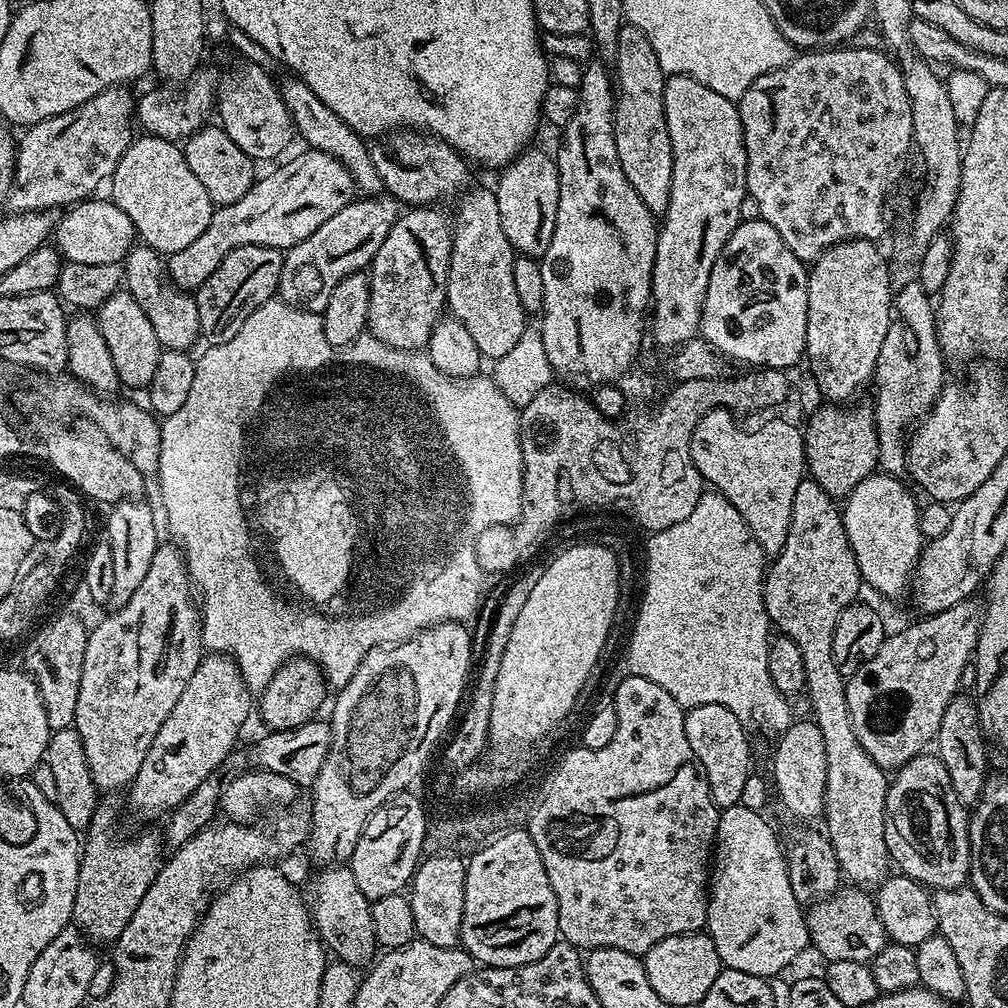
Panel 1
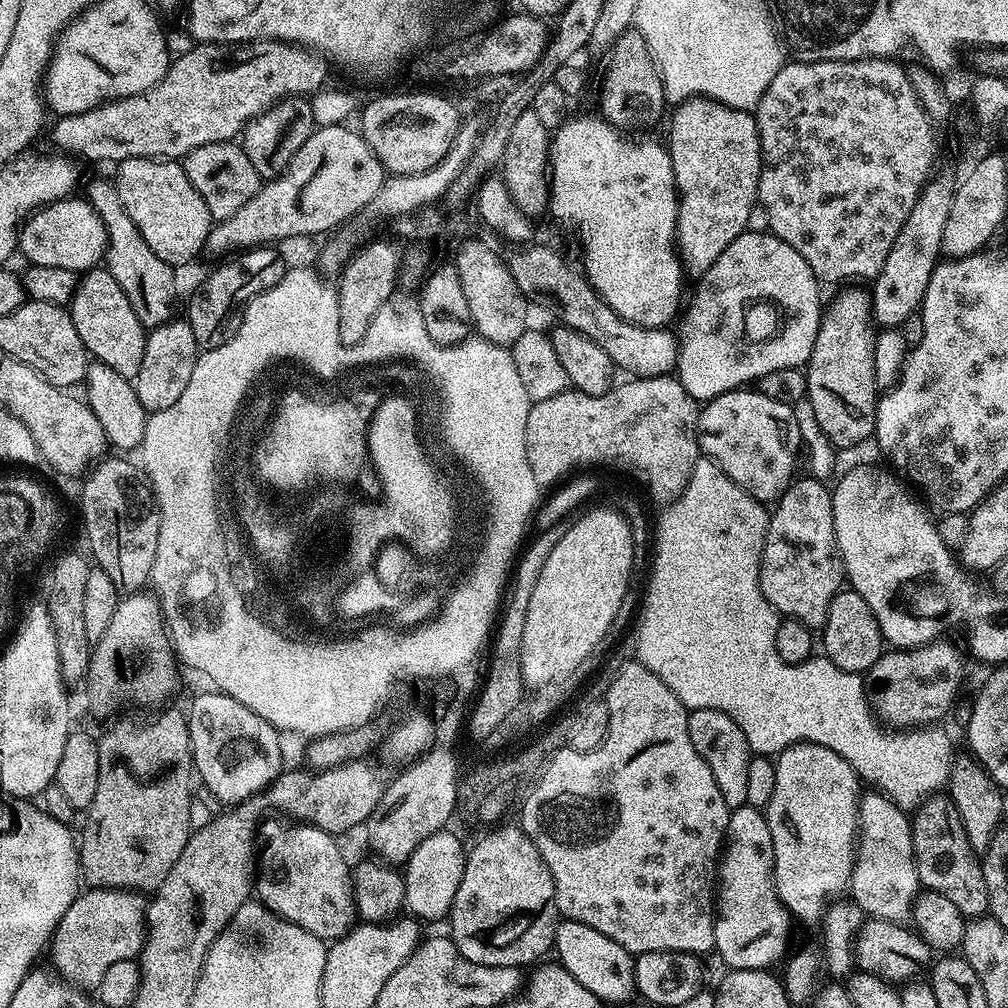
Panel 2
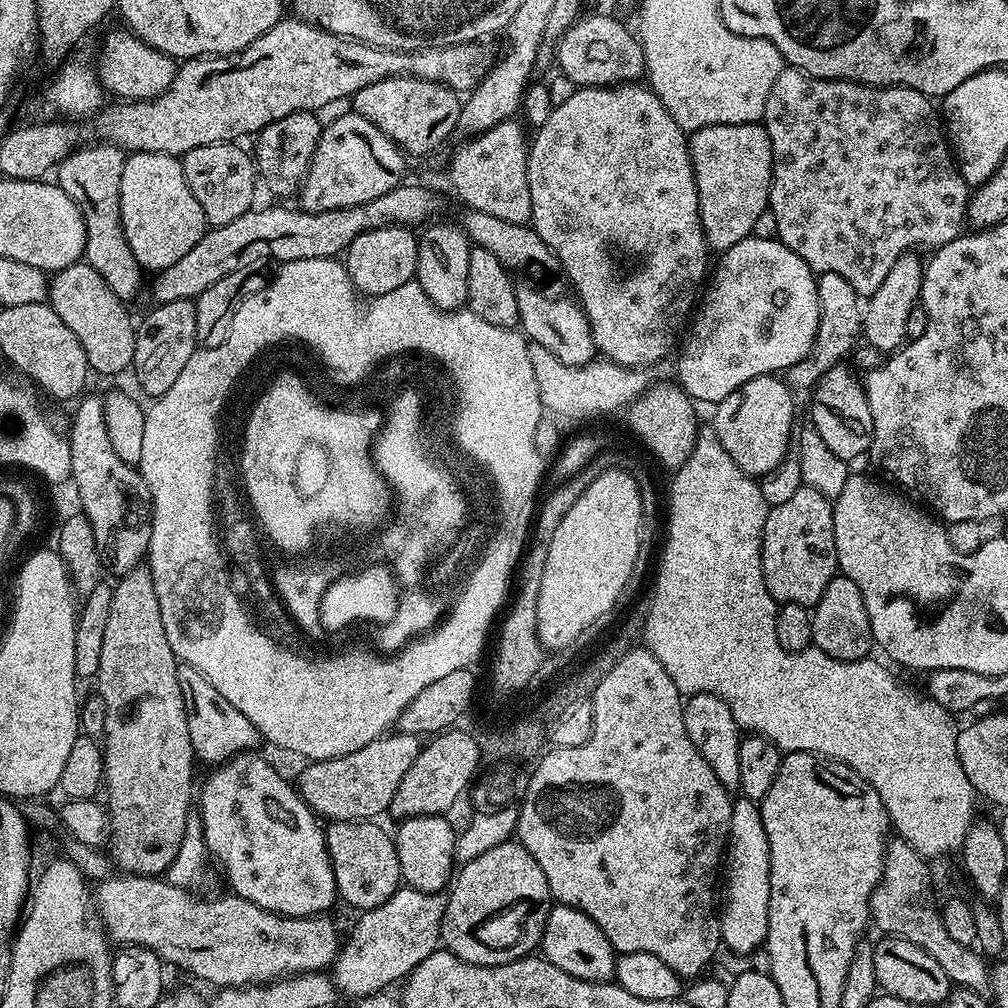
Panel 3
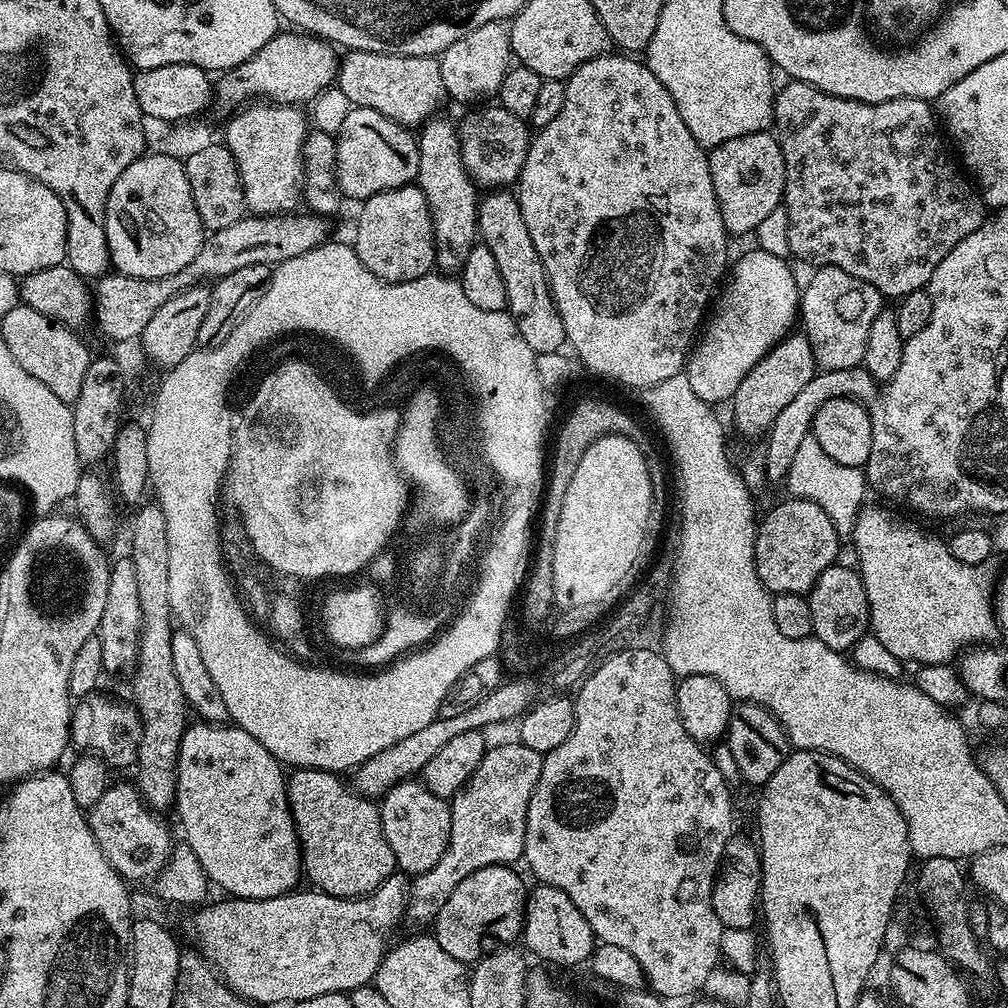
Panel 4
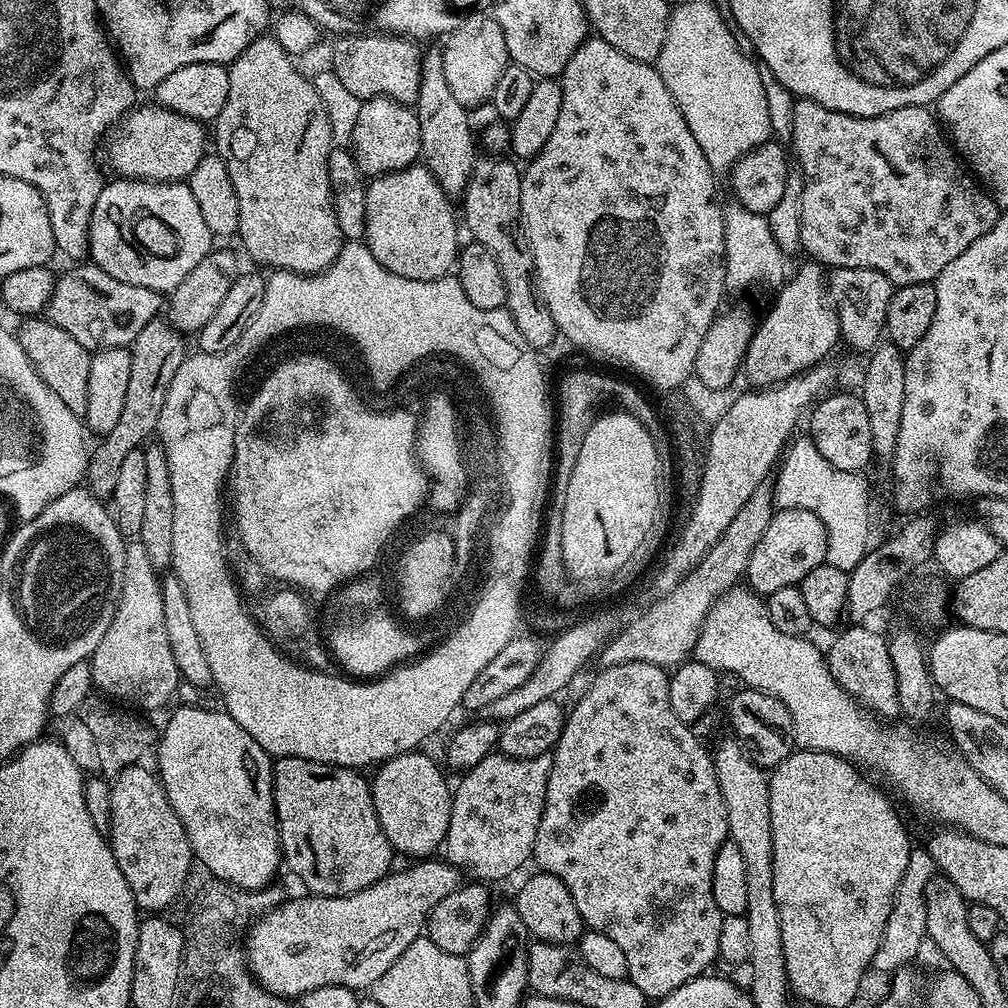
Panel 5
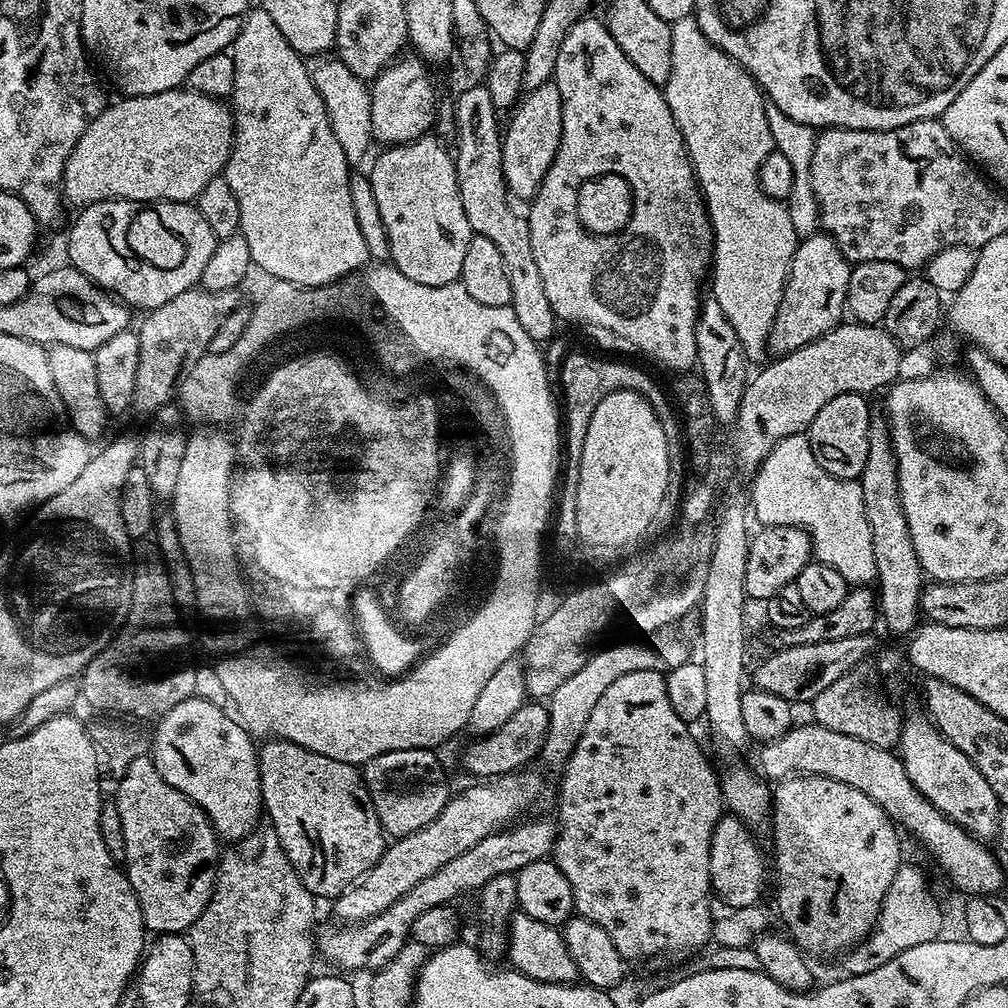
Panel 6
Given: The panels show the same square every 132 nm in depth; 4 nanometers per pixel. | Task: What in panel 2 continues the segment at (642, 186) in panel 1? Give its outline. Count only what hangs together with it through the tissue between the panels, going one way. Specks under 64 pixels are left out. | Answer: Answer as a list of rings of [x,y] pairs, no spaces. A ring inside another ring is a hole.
[[[635,30],[624,32],[616,39],[611,52],[607,53],[606,60],[608,69],[604,72],[604,85],[600,88],[599,111],[603,119],[613,128],[625,133],[640,132],[643,128],[654,127],[659,122],[664,108],[666,112],[664,80],[656,69],[656,63],[652,61],[652,55],[642,34]]]

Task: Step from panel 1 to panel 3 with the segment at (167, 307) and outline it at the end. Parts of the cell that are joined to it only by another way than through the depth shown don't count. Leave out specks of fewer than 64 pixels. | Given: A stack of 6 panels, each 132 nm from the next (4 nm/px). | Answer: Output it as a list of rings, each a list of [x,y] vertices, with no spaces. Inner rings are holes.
[[[92,142],[81,146],[60,161],[54,172],[55,183],[79,206],[86,226],[86,246],[83,259],[106,281],[106,286],[118,294],[125,302],[140,292],[140,283],[145,273],[142,271],[130,242],[126,240],[124,227],[120,224],[120,191],[122,190],[122,166],[126,159],[123,148],[115,148],[112,144]]]

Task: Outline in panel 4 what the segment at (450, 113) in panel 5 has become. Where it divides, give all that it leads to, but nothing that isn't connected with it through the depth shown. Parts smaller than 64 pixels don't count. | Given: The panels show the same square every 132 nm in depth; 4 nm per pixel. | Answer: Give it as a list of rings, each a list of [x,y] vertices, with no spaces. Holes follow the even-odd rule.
[[[433,118],[418,132],[418,174],[415,183],[426,194],[430,210],[436,268],[444,274],[459,273],[470,250],[478,242],[478,185],[470,179],[460,153],[460,133],[457,125]]]

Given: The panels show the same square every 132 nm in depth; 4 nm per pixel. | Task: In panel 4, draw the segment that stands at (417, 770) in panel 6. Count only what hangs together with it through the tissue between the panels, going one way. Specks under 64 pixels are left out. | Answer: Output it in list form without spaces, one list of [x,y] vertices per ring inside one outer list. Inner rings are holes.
[[[410,779],[391,788],[378,807],[386,842],[390,842],[390,850],[394,850],[397,869],[414,877],[434,867],[450,842],[451,803],[445,797],[434,795],[423,783]]]

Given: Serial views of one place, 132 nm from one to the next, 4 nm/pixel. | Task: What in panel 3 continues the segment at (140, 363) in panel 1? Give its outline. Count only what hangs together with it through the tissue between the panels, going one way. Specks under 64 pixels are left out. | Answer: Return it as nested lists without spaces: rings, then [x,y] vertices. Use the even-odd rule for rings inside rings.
[[[81,262],[66,266],[61,272],[55,273],[48,286],[47,303],[52,305],[54,314],[58,314],[58,318],[62,318],[62,322],[66,322],[70,330],[74,330],[74,338],[82,342],[82,350],[86,350],[86,362],[93,373],[101,372],[104,376],[116,376],[119,372],[127,373],[131,369],[136,345],[137,321],[135,319],[132,321],[132,316],[128,313],[129,305],[120,300],[118,294],[110,290],[110,286],[106,286],[102,274],[98,274],[94,266]]]

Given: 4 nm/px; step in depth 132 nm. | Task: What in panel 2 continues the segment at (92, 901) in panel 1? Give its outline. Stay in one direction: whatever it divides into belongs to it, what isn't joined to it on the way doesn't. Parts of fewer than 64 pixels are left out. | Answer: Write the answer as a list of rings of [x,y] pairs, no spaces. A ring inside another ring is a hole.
[[[183,711],[164,712],[157,720],[144,724],[141,728],[112,728],[98,740],[98,790],[94,790],[94,802],[86,810],[88,821],[84,824],[84,833],[78,836],[78,851],[80,853],[80,875],[85,885],[94,888],[120,888],[130,892],[141,894],[155,893],[162,886],[166,874],[174,870],[174,862],[186,850],[186,842],[194,831],[192,824],[192,792],[188,787],[194,784],[194,765],[192,763],[192,751],[190,750],[190,738],[188,737],[188,722]]]

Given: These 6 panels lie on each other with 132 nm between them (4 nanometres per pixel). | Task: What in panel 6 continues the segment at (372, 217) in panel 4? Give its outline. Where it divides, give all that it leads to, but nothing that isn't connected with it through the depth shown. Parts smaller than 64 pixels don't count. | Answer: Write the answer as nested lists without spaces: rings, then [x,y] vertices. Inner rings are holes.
[[[429,134],[420,136],[417,140],[411,140],[405,144],[394,144],[383,149],[384,152],[372,164],[370,179],[374,186],[374,199],[378,202],[378,214],[382,214],[382,226],[386,226],[386,238],[390,242],[390,254],[388,260],[392,267],[398,269],[410,282],[422,282],[422,286],[446,286],[455,284],[462,274],[462,258],[466,255],[466,246],[470,246],[470,238],[474,234],[470,222],[466,222],[466,210],[462,210],[462,198],[458,190],[458,178],[456,177],[456,161],[453,153],[444,149],[445,141]]]

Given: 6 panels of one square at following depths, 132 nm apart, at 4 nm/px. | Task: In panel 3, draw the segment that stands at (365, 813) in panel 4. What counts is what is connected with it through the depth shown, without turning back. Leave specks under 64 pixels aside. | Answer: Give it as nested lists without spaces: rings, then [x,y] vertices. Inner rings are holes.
[[[337,820],[327,825],[324,834],[339,899],[355,910],[382,906],[402,887],[396,841],[376,824],[372,820]]]

